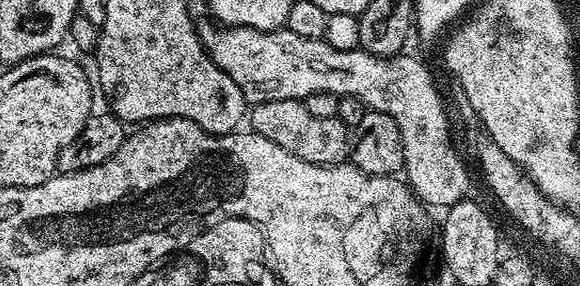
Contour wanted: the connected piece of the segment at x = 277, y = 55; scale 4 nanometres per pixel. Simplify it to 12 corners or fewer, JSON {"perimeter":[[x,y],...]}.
{"perimeter":[[205,18],[208,57],[249,105],[355,96],[398,122],[421,205],[468,176],[428,68]]}

